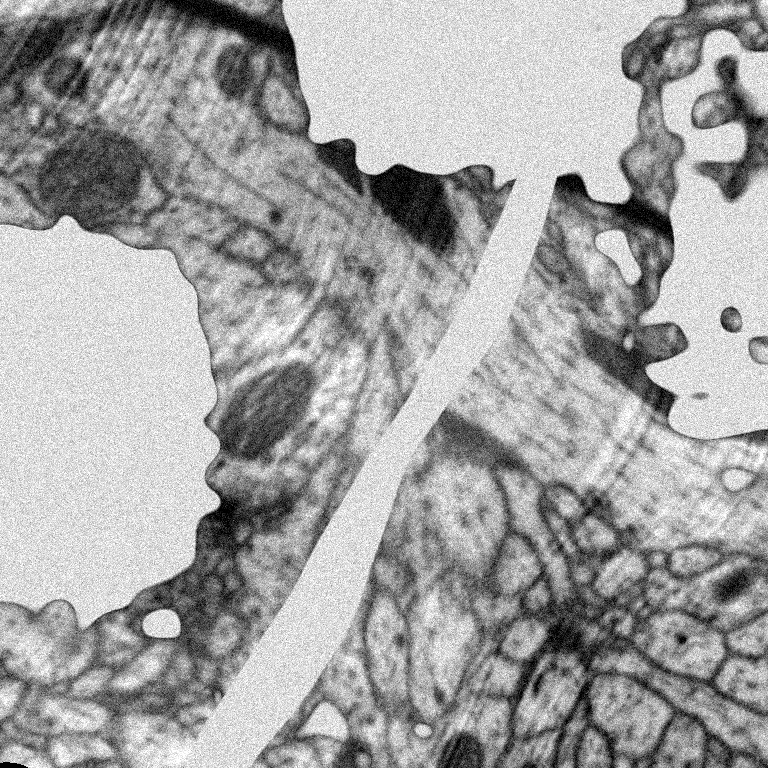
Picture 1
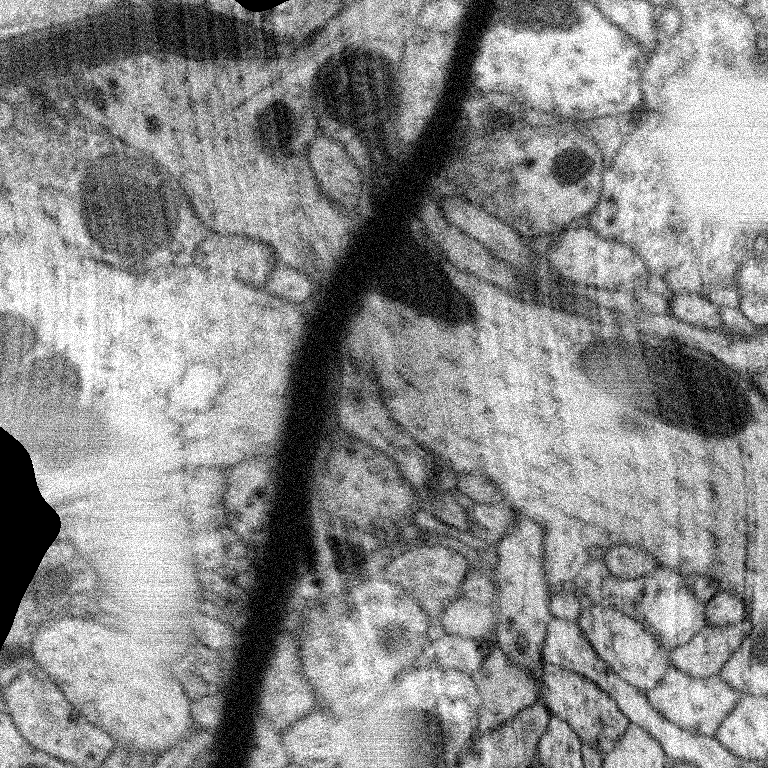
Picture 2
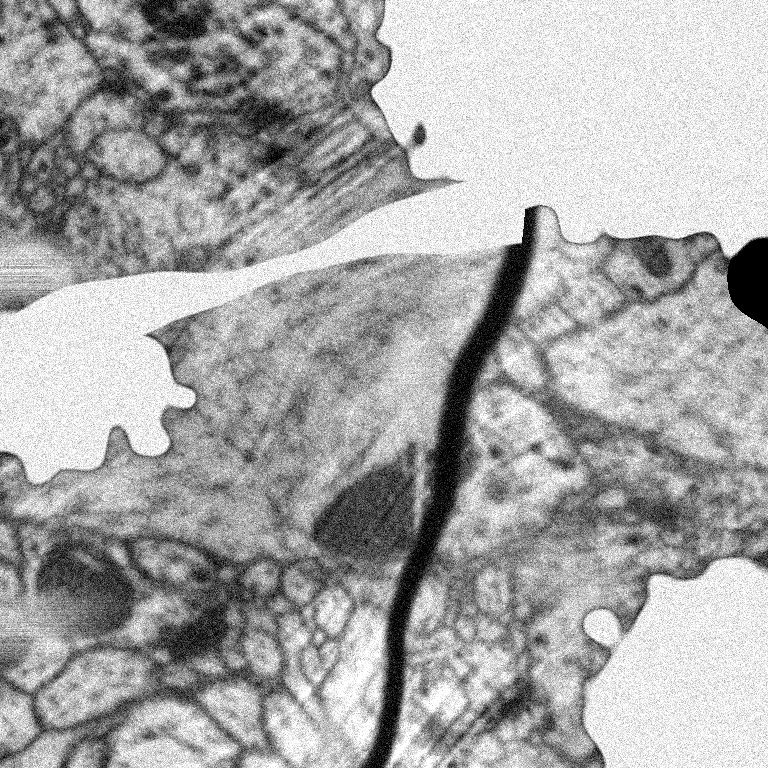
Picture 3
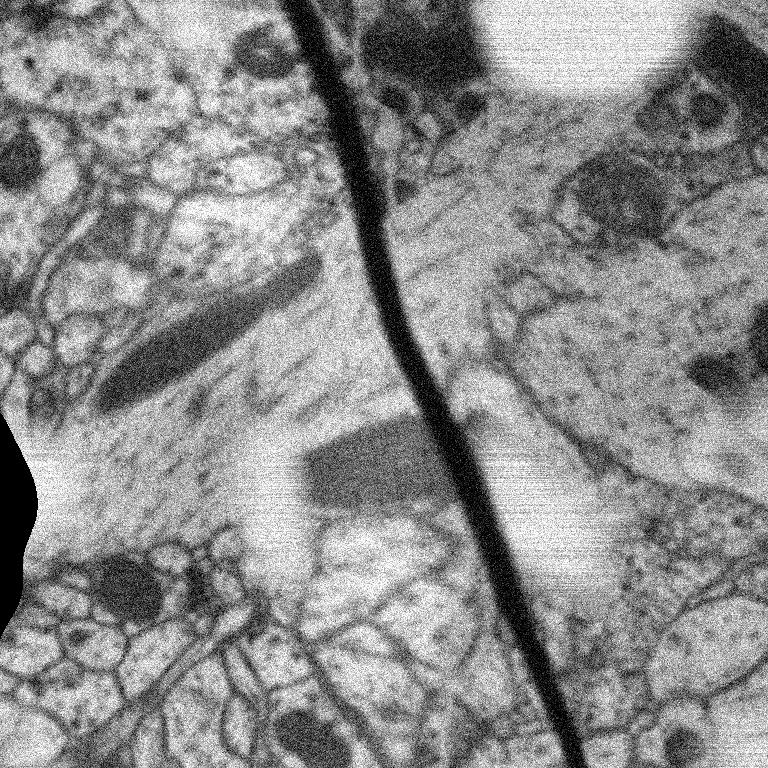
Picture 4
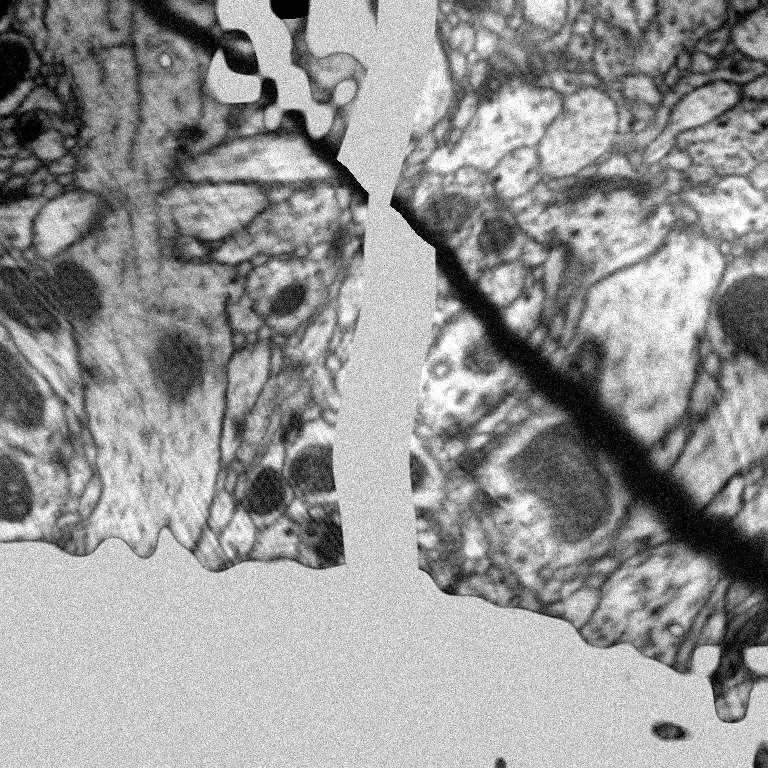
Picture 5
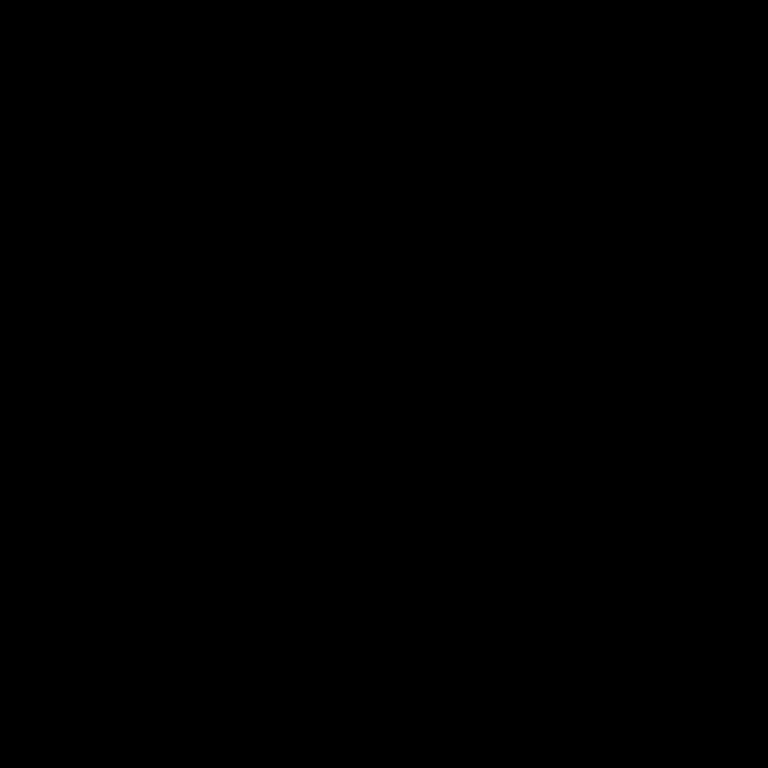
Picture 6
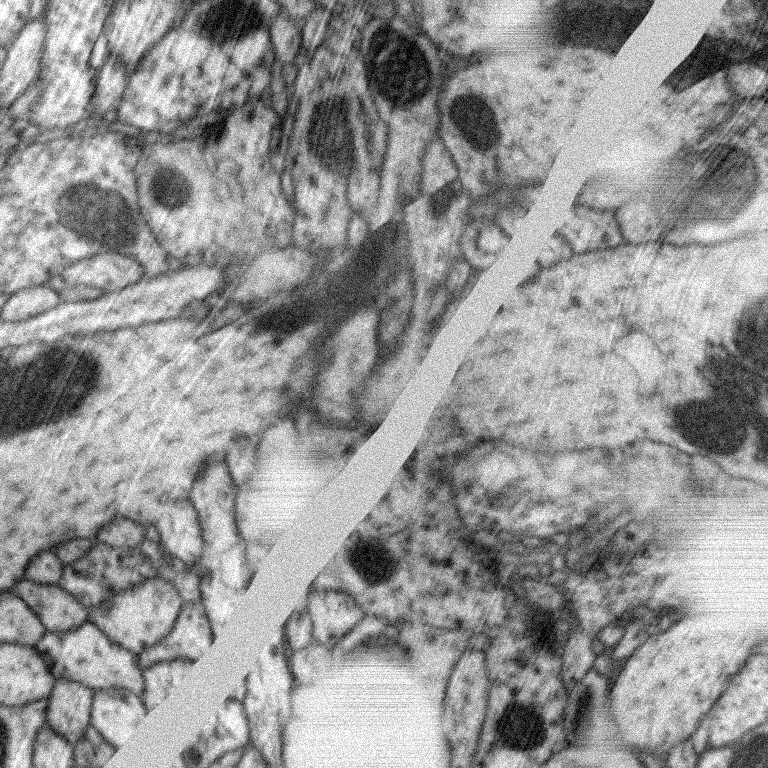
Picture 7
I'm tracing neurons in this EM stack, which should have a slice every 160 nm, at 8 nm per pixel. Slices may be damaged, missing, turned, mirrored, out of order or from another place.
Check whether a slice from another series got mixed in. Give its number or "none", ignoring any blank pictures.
5

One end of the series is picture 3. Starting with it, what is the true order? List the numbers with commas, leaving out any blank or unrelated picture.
3, 4, 1, 2, 7

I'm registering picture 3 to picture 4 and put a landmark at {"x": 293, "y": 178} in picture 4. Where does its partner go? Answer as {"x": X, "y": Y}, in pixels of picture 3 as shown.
{"x": 185, "y": 178}

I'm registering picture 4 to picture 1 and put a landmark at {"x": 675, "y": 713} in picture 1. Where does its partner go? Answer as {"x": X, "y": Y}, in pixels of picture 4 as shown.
{"x": 161, "y": 717}

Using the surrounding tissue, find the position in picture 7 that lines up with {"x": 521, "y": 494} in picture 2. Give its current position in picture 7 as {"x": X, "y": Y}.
{"x": 214, "y": 480}

